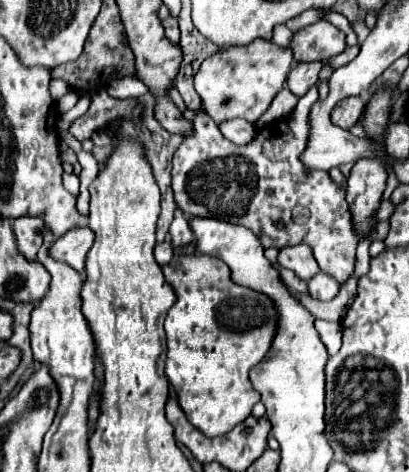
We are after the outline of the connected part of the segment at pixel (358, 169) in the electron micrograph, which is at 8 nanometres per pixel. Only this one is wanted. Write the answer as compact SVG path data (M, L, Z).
M376 156L360 158L350 170L346 200L354 214L354 224L360 236L372 230L372 214L380 206L386 178L386 164Z

